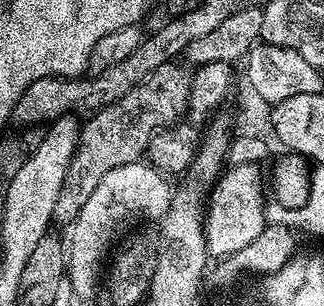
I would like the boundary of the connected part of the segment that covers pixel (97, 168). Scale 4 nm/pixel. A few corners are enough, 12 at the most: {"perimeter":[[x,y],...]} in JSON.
{"perimeter":[[169,63],[81,124],[57,222],[106,171],[141,160],[187,114],[192,74]]}

